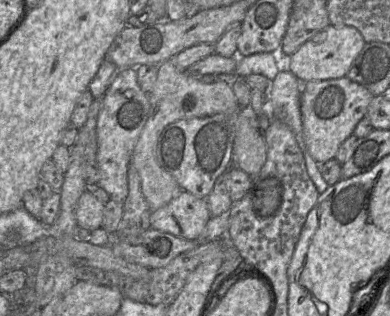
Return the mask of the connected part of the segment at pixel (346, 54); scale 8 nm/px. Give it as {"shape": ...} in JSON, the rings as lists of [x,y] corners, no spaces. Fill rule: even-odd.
{"shape":[[[329,24],[304,42],[289,58],[288,69],[301,81],[322,81],[345,77],[365,45],[362,34],[352,26]]]}

